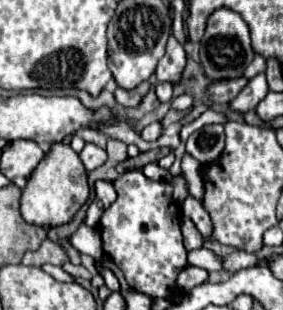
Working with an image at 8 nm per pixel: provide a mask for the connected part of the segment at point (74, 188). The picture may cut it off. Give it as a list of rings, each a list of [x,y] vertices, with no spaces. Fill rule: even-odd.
[[[58,142],[52,144],[52,152],[46,154],[46,160],[42,160],[42,164],[38,164],[34,176],[28,178],[20,204],[22,218],[34,226],[56,228],[68,224],[74,218],[74,214],[84,206],[88,196],[90,196],[90,186],[86,182],[84,164],[70,146]]]

